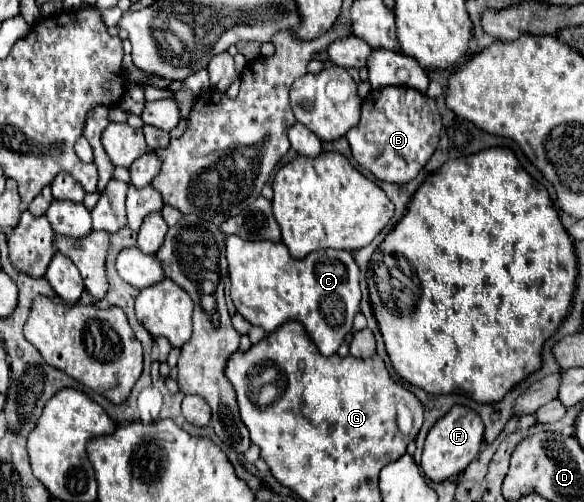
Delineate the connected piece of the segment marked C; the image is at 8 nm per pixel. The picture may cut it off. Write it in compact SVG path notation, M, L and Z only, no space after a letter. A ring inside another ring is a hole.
M237 235L227 237L227 261L229 261L229 279L231 279L231 299L235 309L257 327L263 327L267 333L275 331L287 321L303 323L307 335L313 339L321 355L337 353L339 345L345 341L345 335L353 329L353 317L359 311L361 289L359 289L359 267L349 251L323 249L313 251L305 259L293 259L283 243L269 241L243 241Z

